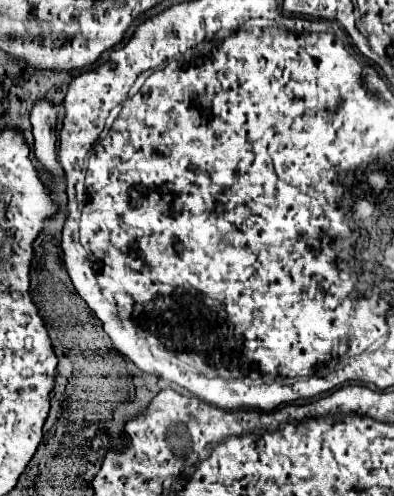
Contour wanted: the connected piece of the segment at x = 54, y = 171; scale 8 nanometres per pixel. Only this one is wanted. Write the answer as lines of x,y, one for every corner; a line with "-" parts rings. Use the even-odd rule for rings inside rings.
39,101
33,107
31,113
31,125
33,125
33,137
35,137
35,157
45,167
45,171
53,177
63,177
63,169
57,161
57,109
49,101

